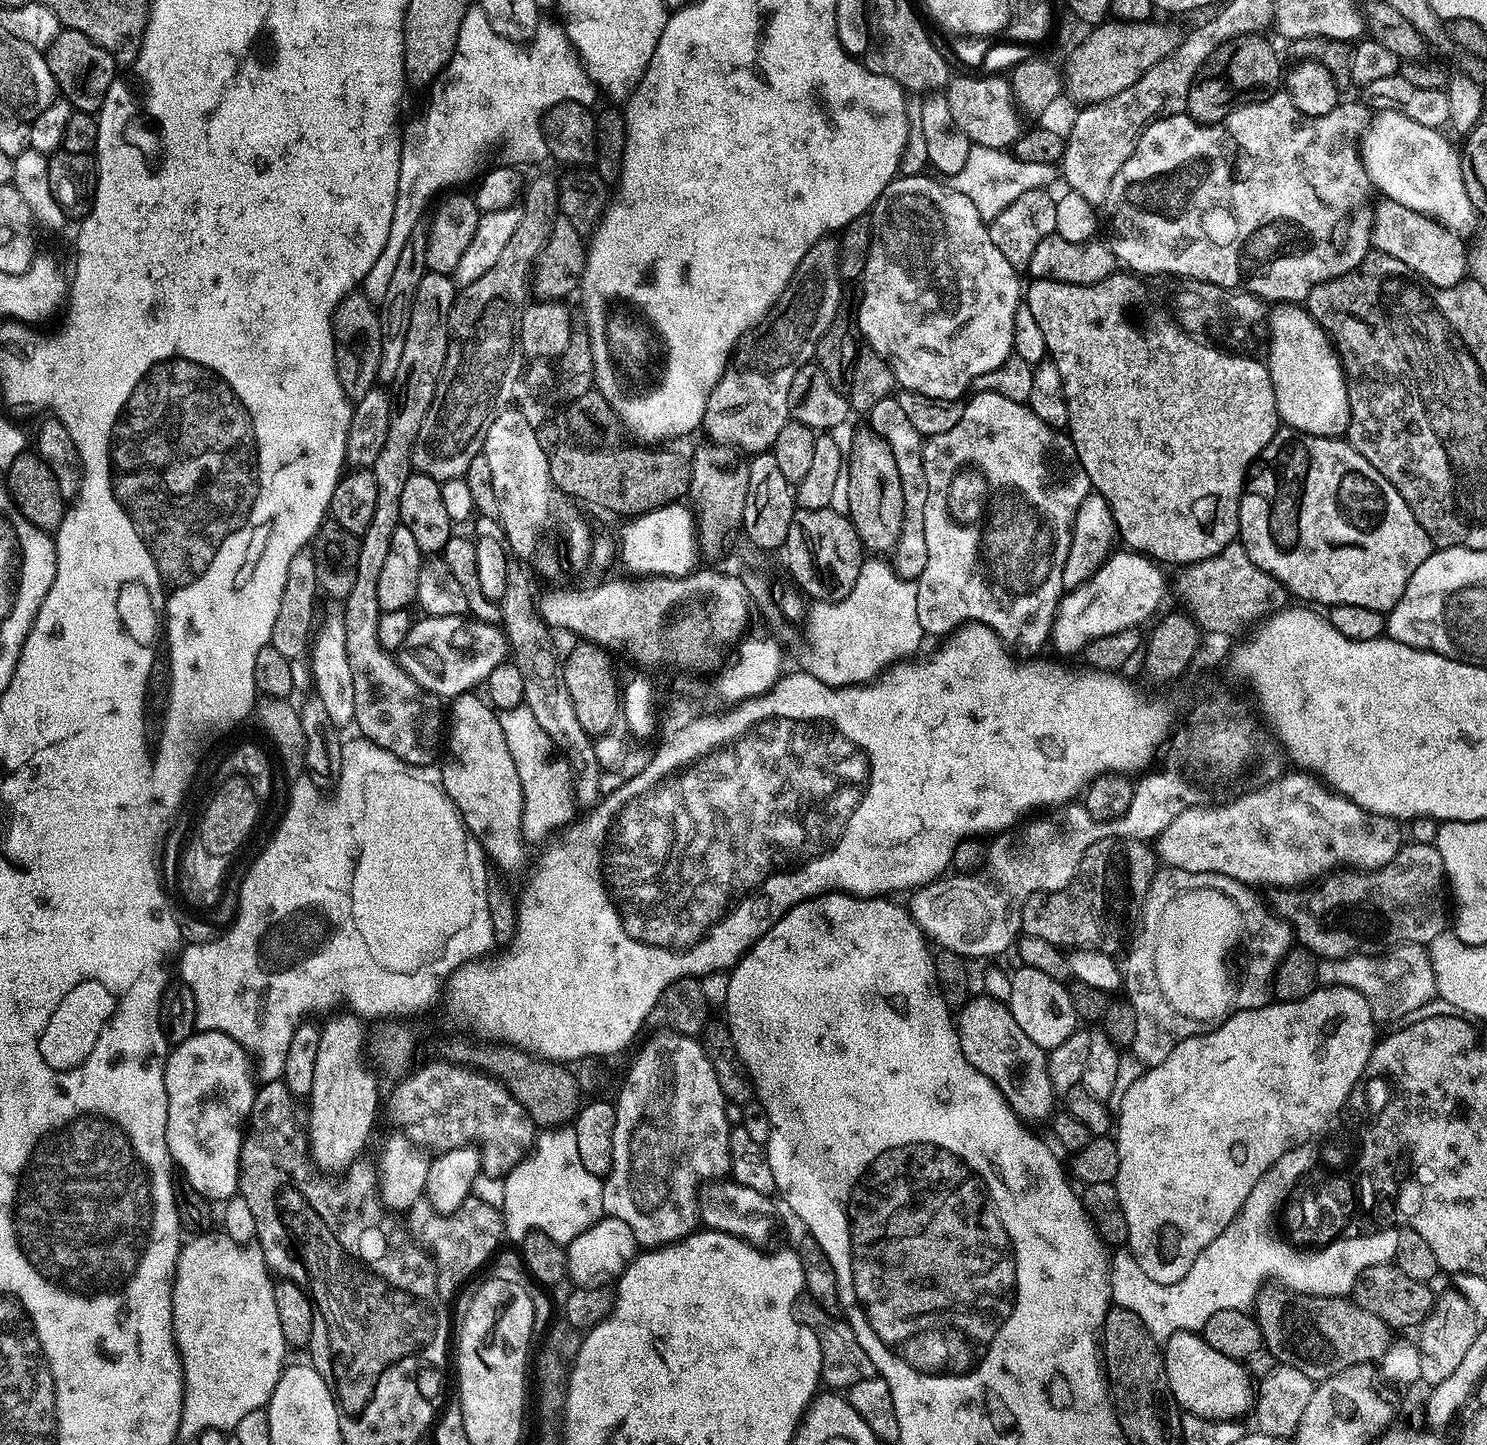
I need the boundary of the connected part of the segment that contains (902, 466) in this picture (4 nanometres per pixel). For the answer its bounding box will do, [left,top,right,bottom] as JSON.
[866,395,928,580]

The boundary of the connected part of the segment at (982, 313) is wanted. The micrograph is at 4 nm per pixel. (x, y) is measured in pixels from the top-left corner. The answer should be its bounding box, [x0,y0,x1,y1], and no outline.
[854,175,1022,401]

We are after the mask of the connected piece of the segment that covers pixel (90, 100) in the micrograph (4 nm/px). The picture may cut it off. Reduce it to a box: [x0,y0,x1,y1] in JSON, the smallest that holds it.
[46,28,118,113]

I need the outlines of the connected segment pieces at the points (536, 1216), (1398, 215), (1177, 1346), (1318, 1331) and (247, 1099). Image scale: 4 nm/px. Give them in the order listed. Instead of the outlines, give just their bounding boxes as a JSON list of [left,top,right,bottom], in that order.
[[503,1127,603,1246],[1372,198,1469,288],[1163,1331,1254,1420],[1254,1286,1390,1382],[164,1032,257,1202]]

